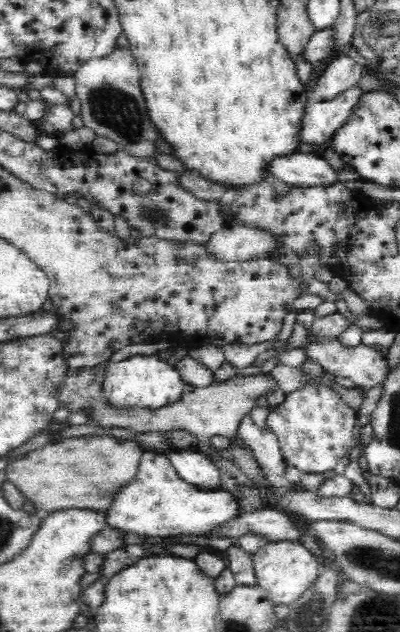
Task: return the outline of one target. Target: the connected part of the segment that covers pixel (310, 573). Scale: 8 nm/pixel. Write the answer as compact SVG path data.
M267 542L251 555L257 583L266 591L272 605L288 605L295 602L316 581L322 568L317 555L300 542Z

